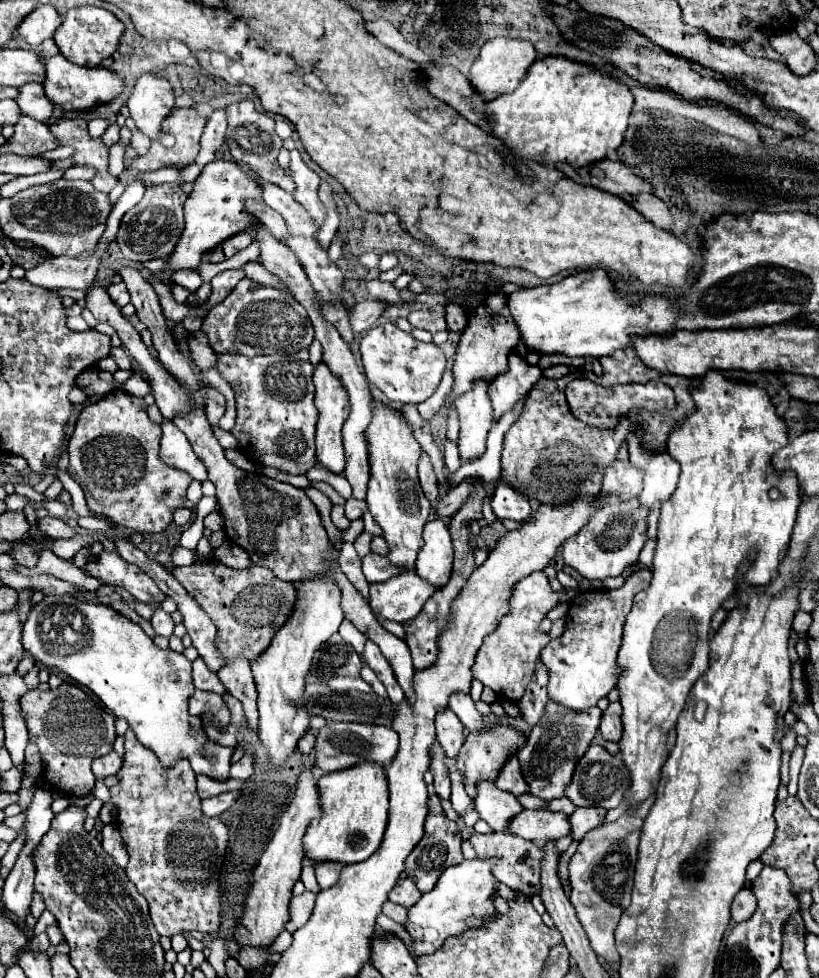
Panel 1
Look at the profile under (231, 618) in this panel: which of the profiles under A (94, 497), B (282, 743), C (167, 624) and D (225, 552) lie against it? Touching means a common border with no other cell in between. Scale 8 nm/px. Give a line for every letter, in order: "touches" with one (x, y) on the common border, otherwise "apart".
A: apart
B: touches (281, 627)
C: apart
D: touches (230, 566)

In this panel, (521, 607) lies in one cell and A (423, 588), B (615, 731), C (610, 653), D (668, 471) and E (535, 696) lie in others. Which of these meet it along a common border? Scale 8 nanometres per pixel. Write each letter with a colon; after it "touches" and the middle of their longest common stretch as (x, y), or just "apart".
A: apart
B: apart
C: touches (543, 649)
D: apart
E: touches (530, 682)

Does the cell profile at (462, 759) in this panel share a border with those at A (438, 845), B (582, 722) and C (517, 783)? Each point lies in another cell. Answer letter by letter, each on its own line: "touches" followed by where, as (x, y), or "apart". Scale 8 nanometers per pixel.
A: apart
B: touches (521, 745)
C: touches (502, 765)

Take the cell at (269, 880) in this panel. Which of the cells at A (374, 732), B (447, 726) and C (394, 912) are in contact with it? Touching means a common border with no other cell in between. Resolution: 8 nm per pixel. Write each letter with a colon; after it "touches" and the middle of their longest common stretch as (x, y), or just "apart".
A: touches (318, 769)
B: apart
C: apart

